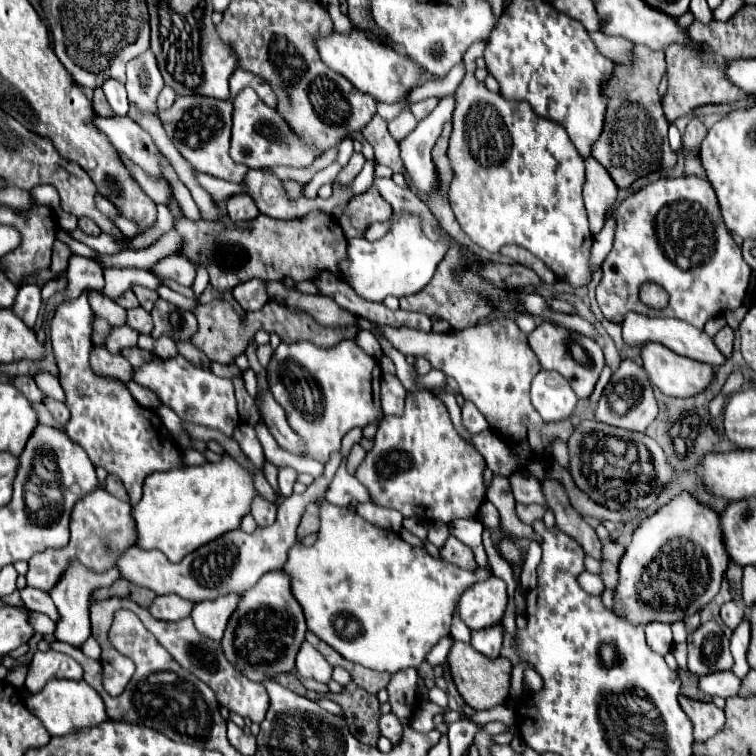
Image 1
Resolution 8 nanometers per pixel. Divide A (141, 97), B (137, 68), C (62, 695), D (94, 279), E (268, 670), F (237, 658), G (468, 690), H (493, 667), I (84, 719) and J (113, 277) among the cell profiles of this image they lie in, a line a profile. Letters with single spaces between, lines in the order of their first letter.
A B
C I
D
E F
G H
J

